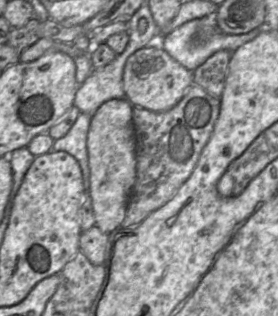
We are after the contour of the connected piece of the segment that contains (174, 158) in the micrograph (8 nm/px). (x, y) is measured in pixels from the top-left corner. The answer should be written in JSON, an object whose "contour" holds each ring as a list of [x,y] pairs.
{"contour":[[[192,85],[182,99],[166,112],[133,106],[136,142],[136,181],[131,191],[122,227],[137,226],[163,206],[193,172],[207,144],[220,111],[220,98]]]}

